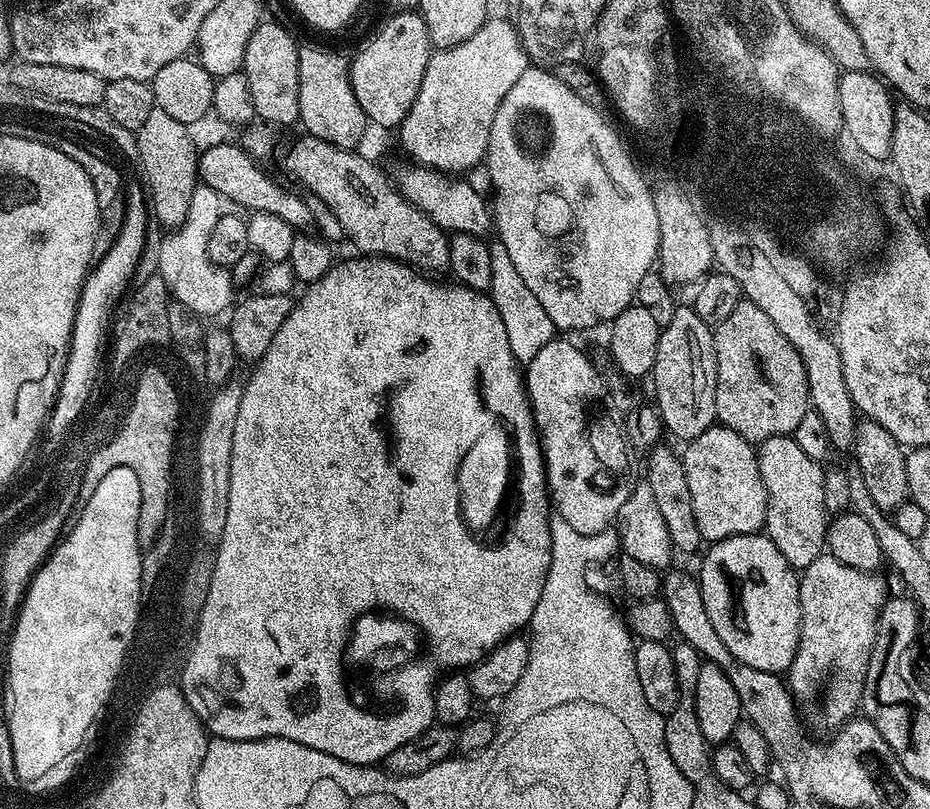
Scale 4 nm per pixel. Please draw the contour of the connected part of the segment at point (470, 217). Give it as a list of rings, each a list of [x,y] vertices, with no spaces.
[[[408,166],[398,179],[398,191],[404,195],[418,210],[422,210],[449,234],[461,232],[481,238],[487,237],[494,228],[494,212],[489,201],[480,196],[470,185],[467,179],[453,178],[435,168],[423,166]]]

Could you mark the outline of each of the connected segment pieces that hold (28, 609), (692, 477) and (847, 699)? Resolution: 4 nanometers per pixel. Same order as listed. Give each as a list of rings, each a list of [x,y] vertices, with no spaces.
[[[119,468],[112,471],[112,476],[104,479],[104,484],[99,483],[89,500],[84,501],[75,517],[74,523],[67,529],[66,535],[56,544],[51,555],[37,569],[28,585],[27,595],[23,599],[18,621],[18,634],[13,642],[13,649],[9,651],[8,671],[6,686],[12,695],[12,713],[6,716],[9,736],[13,744],[14,768],[22,773],[22,781],[43,781],[44,777],[55,773],[67,761],[70,754],[78,750],[80,739],[86,734],[86,712],[88,708],[96,708],[96,692],[112,678],[115,667],[119,667],[122,645],[128,644],[130,625],[136,615],[136,576],[140,576],[140,564],[137,559],[137,531],[138,521],[136,517],[136,502],[140,500],[140,492],[137,492],[136,476],[128,472],[128,468]]]
[[[723,426],[707,428],[698,438],[687,441],[685,452],[682,452],[686,470],[686,486],[690,486],[690,502],[694,502],[694,518],[704,542],[725,540],[731,536],[751,536],[759,533],[764,526],[768,495],[762,482],[760,467],[756,461],[757,449],[744,440],[734,430]]]
[[[821,554],[818,558],[814,558],[814,562],[810,562],[810,566],[806,566],[802,570],[800,581],[800,645],[796,647],[794,654],[794,662],[788,667],[786,673],[786,683],[788,690],[792,694],[792,699],[796,702],[799,715],[802,717],[803,723],[809,729],[817,728],[820,734],[832,734],[836,729],[843,728],[849,720],[857,715],[858,709],[861,707],[864,699],[864,683],[866,682],[866,674],[870,666],[870,654],[874,650],[874,642],[876,641],[876,627],[880,621],[880,612],[884,609],[884,601],[889,599],[890,592],[884,585],[884,580],[880,574],[876,572],[863,572],[862,570],[854,570],[854,566],[846,566],[838,564],[832,556]]]

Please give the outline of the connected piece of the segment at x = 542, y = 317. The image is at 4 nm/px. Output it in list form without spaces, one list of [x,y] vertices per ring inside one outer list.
[[[496,242],[490,246],[490,250],[493,281],[488,292],[502,316],[511,353],[514,354],[518,364],[527,366],[544,346],[555,339],[557,329],[553,326],[550,314],[546,313],[538,298],[531,293],[526,282],[519,276],[506,248]]]

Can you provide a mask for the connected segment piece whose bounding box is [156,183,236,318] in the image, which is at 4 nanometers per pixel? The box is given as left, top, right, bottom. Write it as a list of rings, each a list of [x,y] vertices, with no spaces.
[[[197,183],[194,198],[190,198],[190,211],[186,214],[186,222],[182,222],[160,244],[160,253],[156,256],[158,275],[166,282],[168,295],[173,301],[186,310],[190,310],[197,318],[218,316],[227,313],[233,305],[236,286],[232,281],[231,271],[221,267],[208,257],[210,250],[210,234],[222,214],[223,201],[220,195],[210,186]]]

